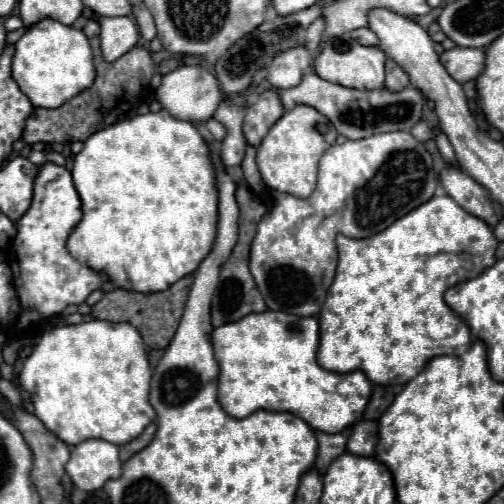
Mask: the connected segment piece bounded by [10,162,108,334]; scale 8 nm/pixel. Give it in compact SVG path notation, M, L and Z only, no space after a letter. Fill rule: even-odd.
M44 164L36 178L34 178L34 196L32 196L32 204L28 208L28 212L16 222L16 238L12 242L12 248L10 248L10 264L12 264L12 276L14 276L14 284L16 284L16 290L18 290L18 298L20 298L20 304L22 304L22 310L26 316L20 316L18 318L18 328L22 330L28 330L26 334L38 334L38 332L32 332L40 326L40 322L44 318L48 318L50 314L58 314L62 312L64 308L72 306L72 304L82 304L90 292L98 290L108 278L104 274L98 274L82 264L78 264L66 250L66 238L70 234L70 230L78 224L78 220L82 218L82 210L80 210L80 196L74 188L74 182L72 182L72 174L64 168L64 166L58 166L58 164Z

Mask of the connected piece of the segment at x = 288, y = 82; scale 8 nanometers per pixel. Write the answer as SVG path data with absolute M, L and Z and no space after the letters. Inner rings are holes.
M304 46L288 48L272 60L268 80L278 90L292 88L302 80L304 72L310 68L310 62L312 62L312 58Z

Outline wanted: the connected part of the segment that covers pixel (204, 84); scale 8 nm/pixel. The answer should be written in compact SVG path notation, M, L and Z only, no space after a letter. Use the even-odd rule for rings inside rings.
M180 66L172 70L162 76L162 84L156 90L156 100L164 110L168 110L172 116L180 120L190 120L190 122L212 118L222 98L224 94L220 92L216 76L204 66Z

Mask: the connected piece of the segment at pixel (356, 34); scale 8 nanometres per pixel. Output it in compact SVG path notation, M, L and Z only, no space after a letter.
M358 28L358 30L354 30L354 32L352 32L352 38L354 38L356 42L360 42L362 46L378 46L378 44L380 44L378 36L376 36L370 28Z

